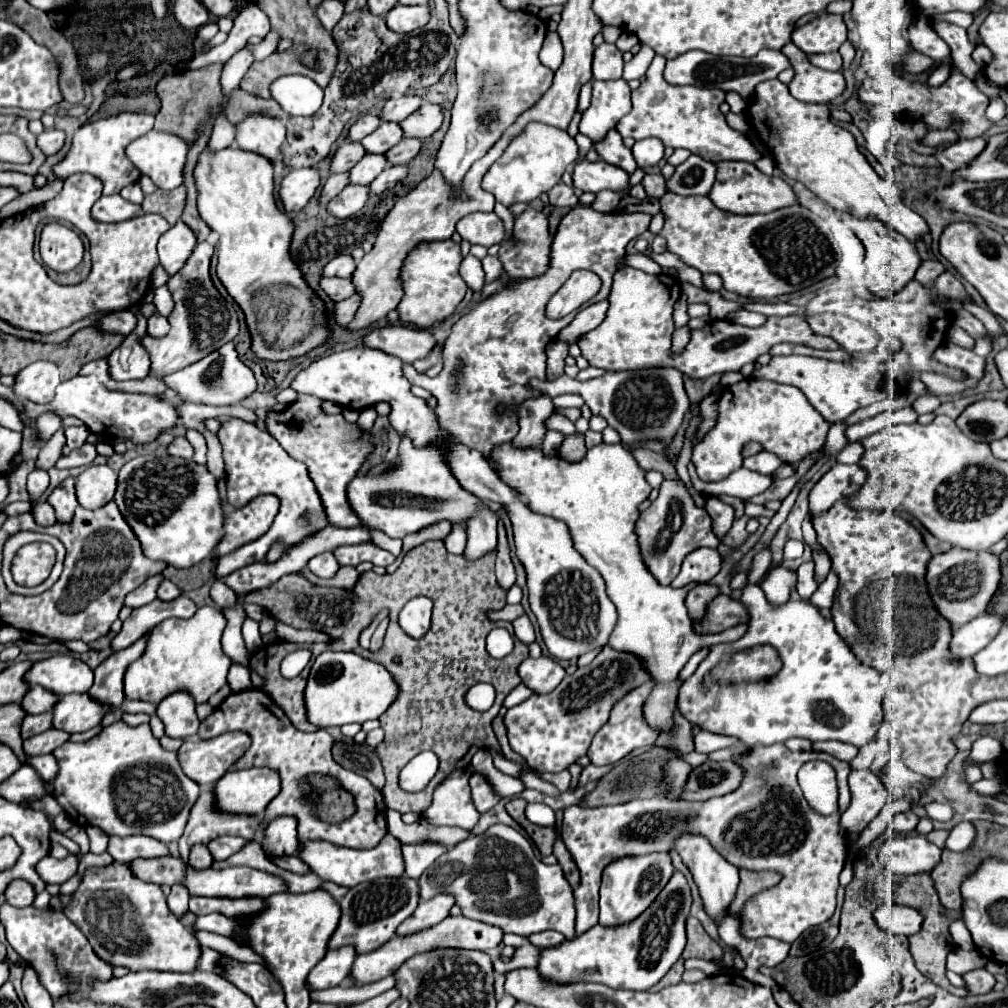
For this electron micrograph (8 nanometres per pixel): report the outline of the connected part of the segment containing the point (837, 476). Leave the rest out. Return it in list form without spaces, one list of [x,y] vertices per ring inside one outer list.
[[[835,464],[811,490],[809,494],[809,510],[813,516],[829,510],[837,500],[855,494],[863,482],[867,472],[859,466],[847,466],[847,464]]]

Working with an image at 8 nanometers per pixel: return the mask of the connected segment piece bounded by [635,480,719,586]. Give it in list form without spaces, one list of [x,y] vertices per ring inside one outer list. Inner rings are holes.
[[[665,480],[661,484],[657,500],[645,512],[639,514],[639,520],[635,524],[635,534],[647,570],[655,576],[655,580],[659,580],[665,586],[671,584],[673,578],[679,574],[681,562],[689,552],[693,552],[699,546],[709,546],[709,548],[719,546],[719,538],[711,530],[709,514],[695,506],[683,482],[671,482],[671,480]]]

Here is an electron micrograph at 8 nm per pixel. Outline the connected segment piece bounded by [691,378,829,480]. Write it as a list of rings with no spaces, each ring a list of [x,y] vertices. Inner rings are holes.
[[[745,378],[739,384],[723,388],[719,398],[719,420],[703,442],[693,448],[691,462],[695,464],[699,478],[721,480],[741,466],[741,448],[747,442],[759,442],[767,452],[779,456],[781,462],[795,464],[819,450],[825,444],[827,432],[829,422],[807,402],[799,388]]]

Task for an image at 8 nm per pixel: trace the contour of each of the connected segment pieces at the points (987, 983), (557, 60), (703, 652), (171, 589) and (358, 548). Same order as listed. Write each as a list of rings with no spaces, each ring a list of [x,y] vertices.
[[[987,970],[967,972],[967,974],[963,974],[963,980],[965,980],[967,992],[973,994],[973,996],[987,994],[987,992],[991,992],[993,986],[995,986],[995,978],[993,978],[993,974],[989,974]]]
[[[547,32],[539,58],[551,70],[557,70],[561,66],[561,62],[563,62],[563,44],[561,44],[561,38],[559,38],[557,32]]]
[[[701,648],[699,652],[695,652],[695,654],[691,656],[691,660],[687,662],[687,666],[681,670],[681,678],[683,678],[683,680],[685,680],[685,678],[689,678],[689,676],[695,672],[695,668],[699,666],[699,662],[707,658],[707,654],[709,654],[709,648]]]
[[[163,580],[163,586],[159,586],[159,598],[163,598],[163,600],[175,600],[175,598],[179,598],[181,596],[181,590],[173,584],[173,582],[169,582],[169,580]]]
[[[363,542],[355,546],[339,546],[333,550],[341,566],[357,566],[361,562],[371,562],[373,566],[389,566],[395,562],[395,556],[387,550],[377,548],[373,542]]]

